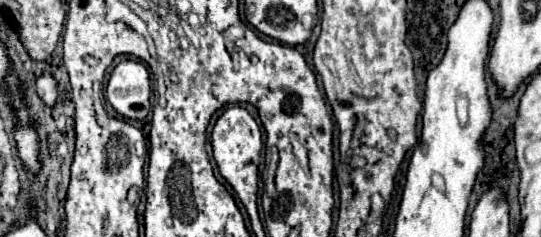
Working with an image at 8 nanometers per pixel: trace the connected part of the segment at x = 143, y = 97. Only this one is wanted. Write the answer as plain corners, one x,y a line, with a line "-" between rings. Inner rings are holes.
120,62
110,74
106,98
124,118
144,120
150,112
150,76
144,64

